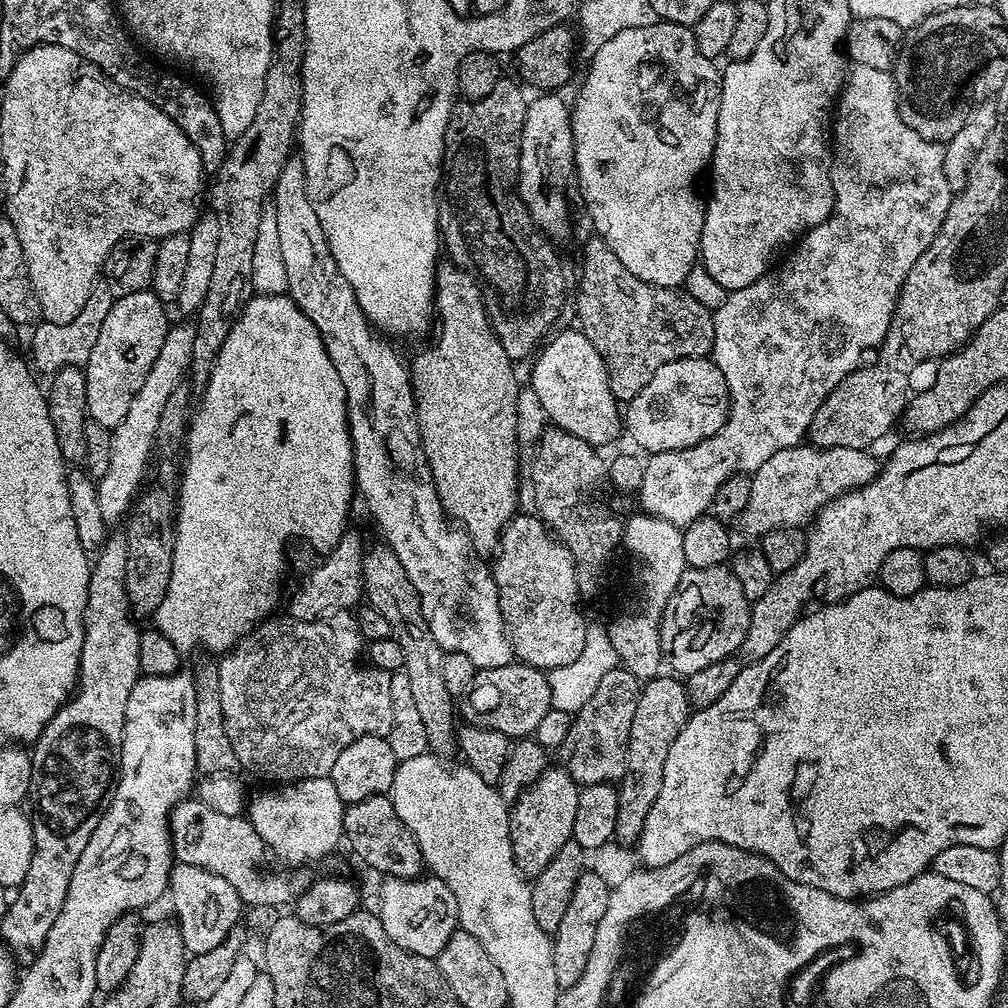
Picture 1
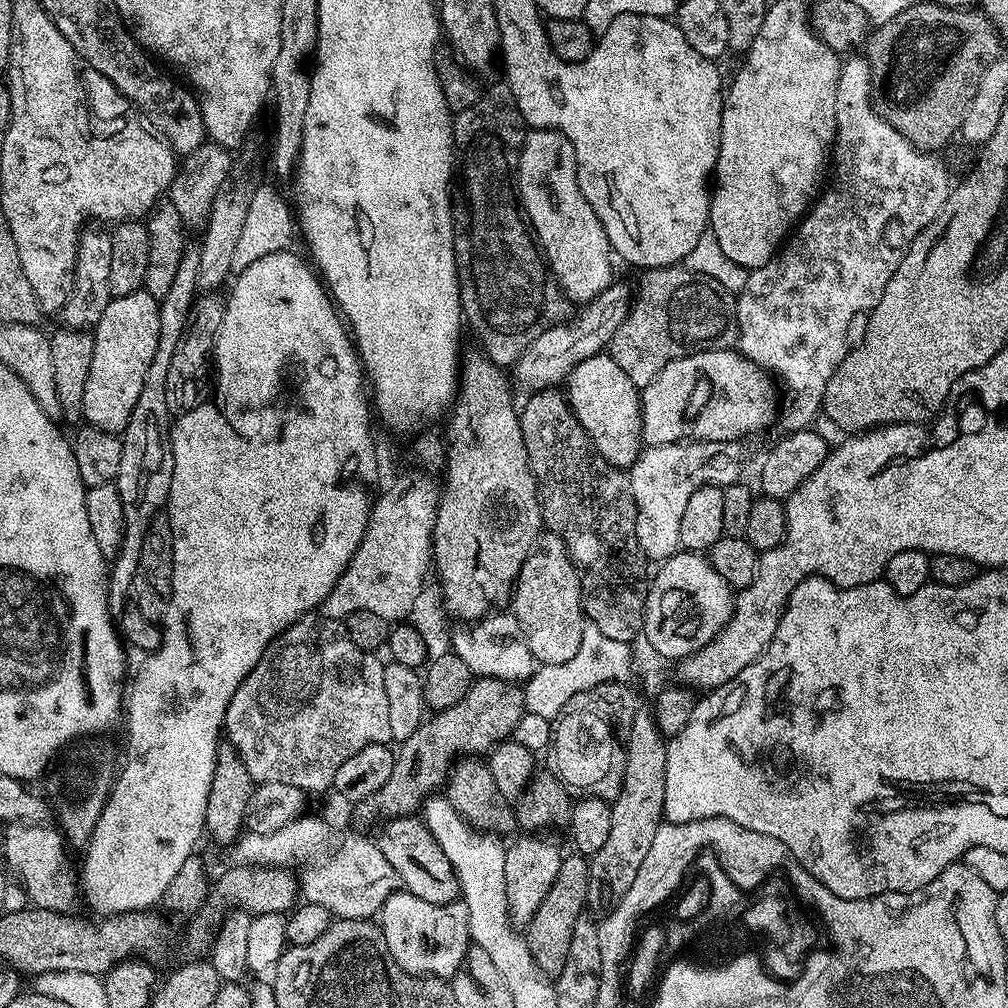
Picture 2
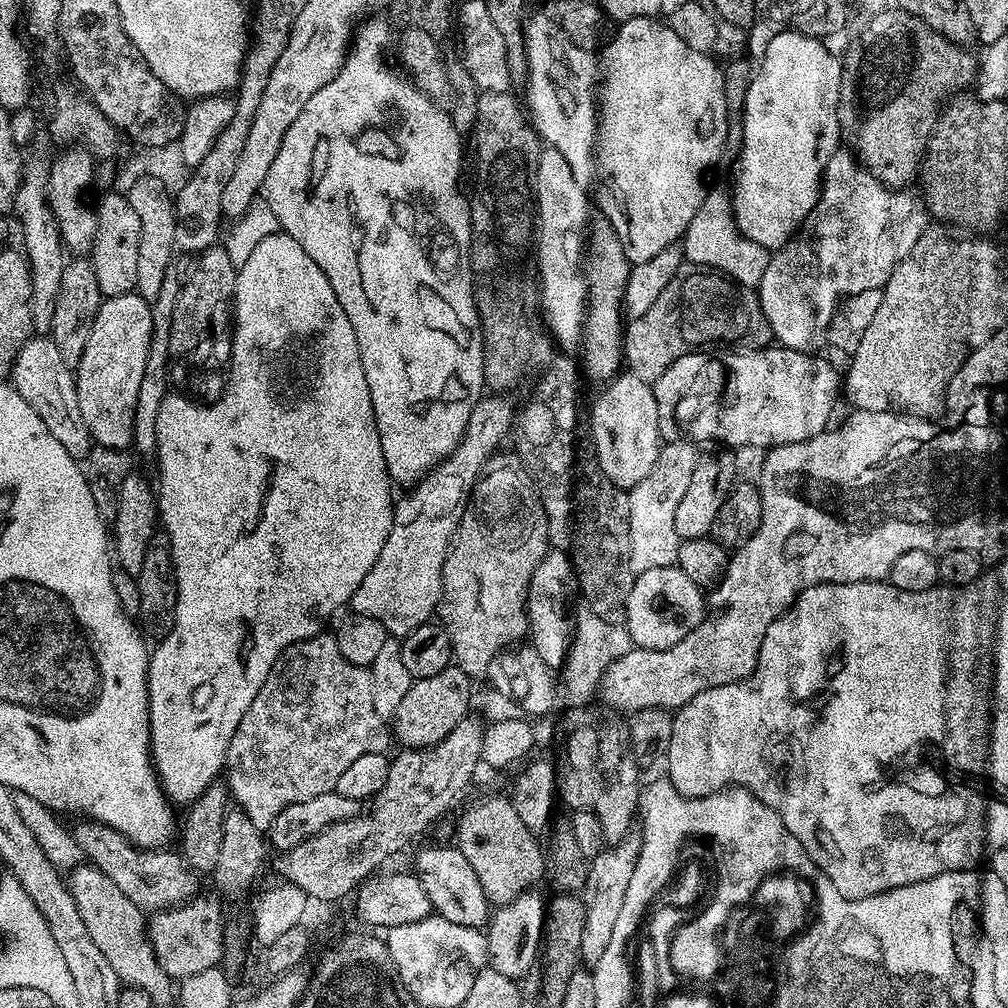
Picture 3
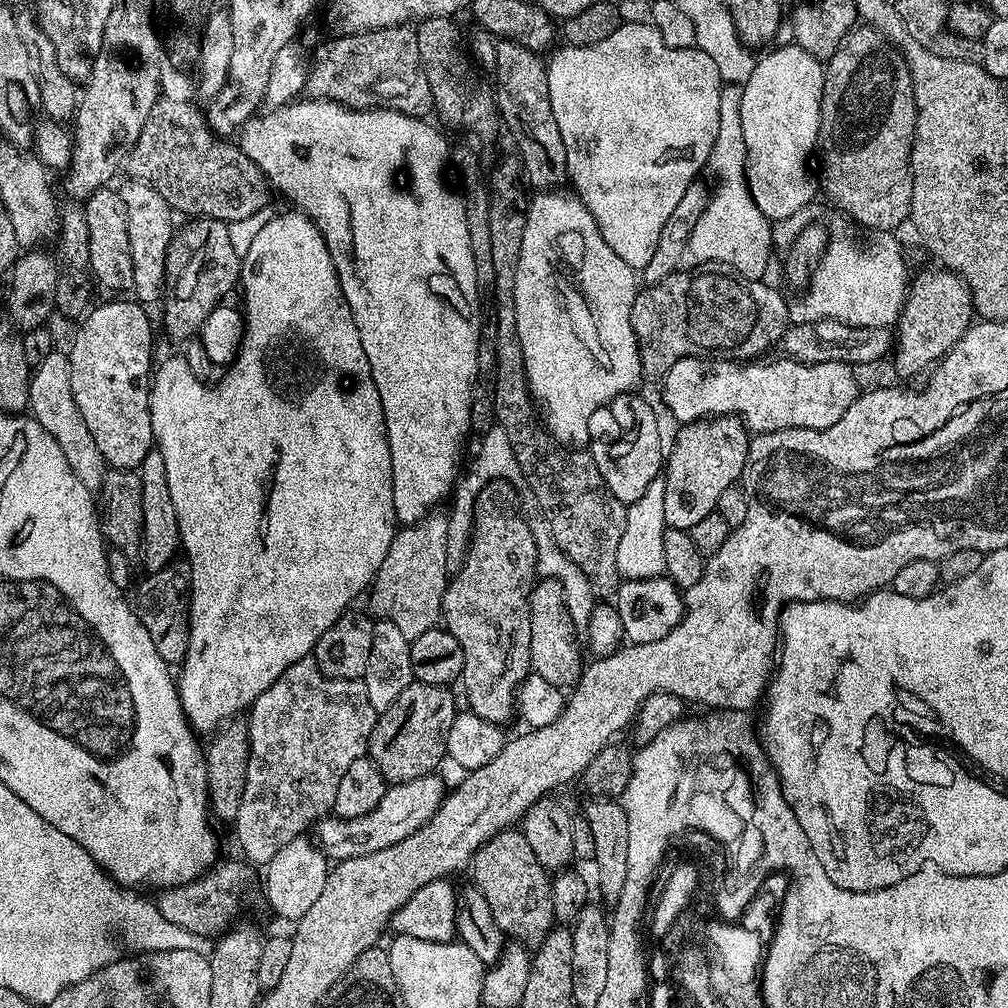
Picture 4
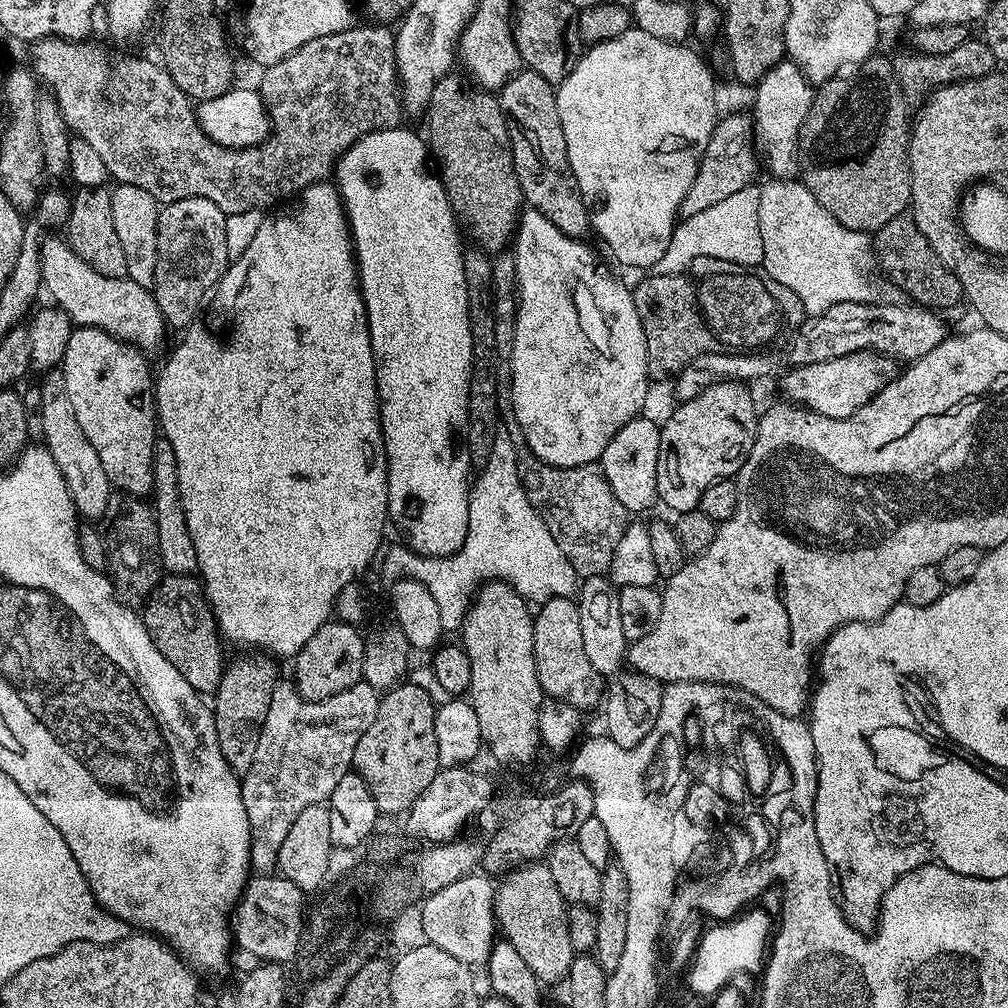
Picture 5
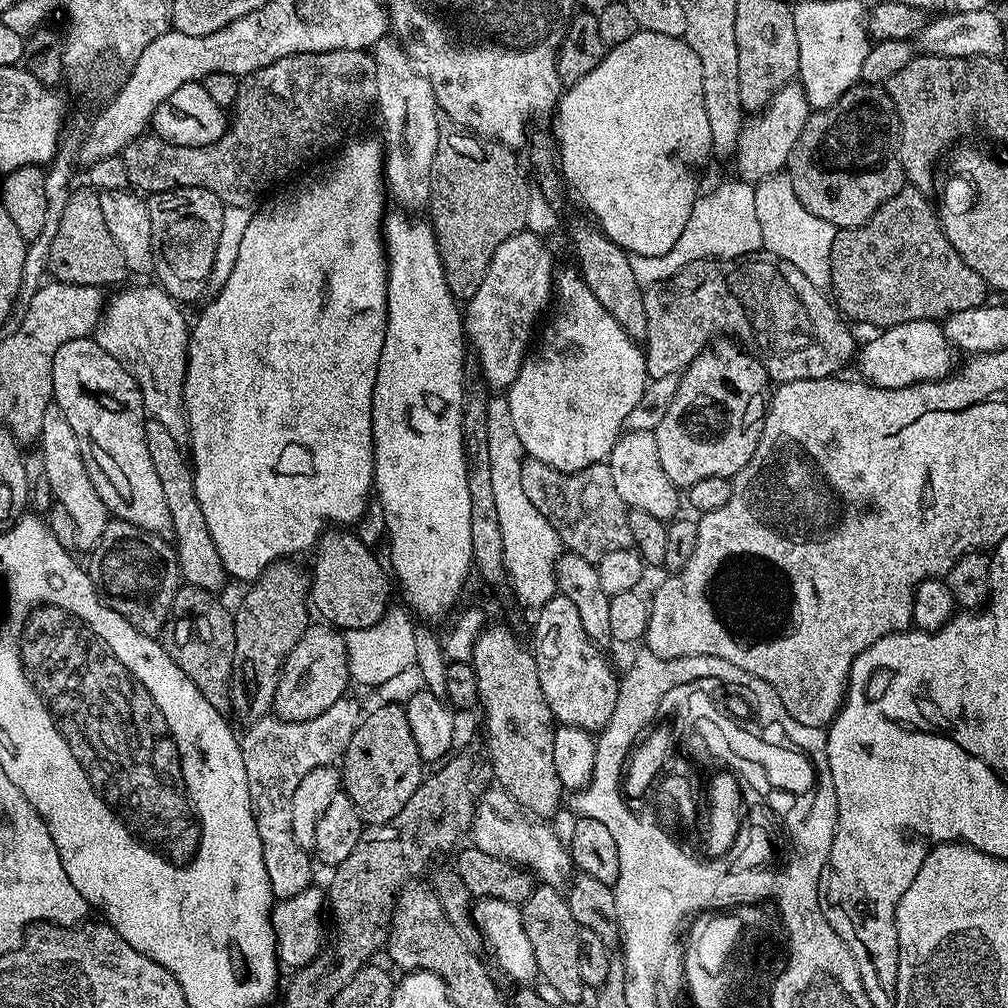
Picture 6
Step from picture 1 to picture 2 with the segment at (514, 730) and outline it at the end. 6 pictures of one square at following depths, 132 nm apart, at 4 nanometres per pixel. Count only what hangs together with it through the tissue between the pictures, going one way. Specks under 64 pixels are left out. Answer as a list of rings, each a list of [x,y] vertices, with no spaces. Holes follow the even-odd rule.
[[[493,676],[473,679],[470,690],[466,690],[466,698],[462,698],[462,702],[454,702],[454,706],[429,715],[421,720],[414,734],[410,734],[410,738],[399,741],[394,752],[394,770],[390,770],[390,779],[386,781],[386,786],[382,786],[382,790],[374,790],[370,798],[359,801],[355,805],[357,814],[364,820],[383,822],[392,820],[395,816],[419,813],[425,800],[445,787],[448,770],[457,758],[480,758],[491,752],[496,745],[511,737],[514,726],[518,726],[524,713],[524,690],[519,683],[499,680]]]

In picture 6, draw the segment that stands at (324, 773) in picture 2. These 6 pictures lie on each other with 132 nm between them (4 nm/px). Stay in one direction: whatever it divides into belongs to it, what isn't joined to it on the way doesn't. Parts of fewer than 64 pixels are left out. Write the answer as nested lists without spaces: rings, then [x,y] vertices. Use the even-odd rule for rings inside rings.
[[[345,698],[336,700],[330,710],[306,722],[286,722],[275,714],[262,716],[251,721],[245,727],[248,729],[244,736],[242,732],[239,737],[254,822],[258,826],[258,838],[262,838],[262,862],[266,862],[266,878],[270,878],[270,890],[277,901],[294,898],[314,884],[313,857],[309,849],[294,842],[294,829],[290,823],[290,802],[294,802],[294,790],[298,790],[298,782],[302,782],[310,770],[335,765],[343,757],[361,719],[359,702]]]

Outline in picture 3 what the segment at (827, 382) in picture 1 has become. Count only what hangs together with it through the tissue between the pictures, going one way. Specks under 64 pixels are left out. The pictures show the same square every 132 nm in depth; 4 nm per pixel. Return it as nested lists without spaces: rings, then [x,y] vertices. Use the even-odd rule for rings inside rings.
[[[837,150],[826,162],[820,197],[814,210],[800,226],[800,231],[772,252],[770,266],[762,274],[758,289],[762,314],[770,326],[775,343],[782,348],[815,353],[828,344],[828,328],[838,307],[847,297],[860,291],[883,289],[896,265],[914,250],[914,242],[930,227],[924,201],[912,190],[888,187],[856,159],[851,150]],[[673,439],[661,447],[658,462],[654,462],[654,470],[638,482],[628,492],[630,502],[630,570],[639,574],[646,570],[662,570],[671,568],[678,558],[680,535],[674,530],[674,514],[678,511],[678,502],[682,494],[686,494],[686,486],[690,486],[690,474],[694,474],[698,453],[688,440]]]

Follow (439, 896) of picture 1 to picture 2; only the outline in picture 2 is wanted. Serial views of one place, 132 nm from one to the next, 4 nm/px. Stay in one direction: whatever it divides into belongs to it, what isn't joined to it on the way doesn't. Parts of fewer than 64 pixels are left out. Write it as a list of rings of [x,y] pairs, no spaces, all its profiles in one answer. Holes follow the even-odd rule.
[[[403,890],[392,892],[390,898],[381,906],[378,913],[380,929],[384,931],[386,946],[390,946],[390,954],[402,970],[406,970],[411,976],[439,976],[451,978],[456,975],[458,969],[464,964],[464,956],[470,947],[468,935],[468,908],[463,899],[457,898],[450,904],[435,904],[434,902],[422,902],[422,898]]]

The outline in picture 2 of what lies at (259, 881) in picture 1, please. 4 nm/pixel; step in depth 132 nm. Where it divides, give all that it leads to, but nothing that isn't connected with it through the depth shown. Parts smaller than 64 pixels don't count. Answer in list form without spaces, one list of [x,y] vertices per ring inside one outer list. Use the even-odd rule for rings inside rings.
[[[302,814],[299,819],[282,826],[282,830],[274,830],[270,834],[258,834],[245,831],[235,844],[231,845],[230,852],[237,865],[263,866],[266,868],[287,868],[298,872],[298,896],[303,903],[326,906],[326,910],[333,917],[341,920],[366,920],[375,917],[381,906],[390,898],[392,892],[401,887],[398,874],[390,862],[386,862],[386,854],[382,854],[379,843],[368,836],[358,836],[354,832],[343,832],[316,816]]]

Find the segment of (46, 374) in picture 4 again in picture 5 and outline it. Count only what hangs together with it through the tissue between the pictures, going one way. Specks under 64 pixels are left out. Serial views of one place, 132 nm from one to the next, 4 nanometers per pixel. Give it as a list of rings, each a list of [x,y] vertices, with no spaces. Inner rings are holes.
[[[52,370],[47,373],[44,384],[39,385],[42,394],[42,444],[48,454],[54,458],[58,470],[62,470],[62,478],[66,482],[66,490],[70,490],[70,498],[74,502],[77,513],[85,521],[96,522],[109,511],[114,500],[112,483],[106,478],[106,470],[102,470],[102,461],[98,459],[98,450],[90,446],[90,438],[78,426],[78,417],[74,414],[74,406],[70,402],[70,394],[66,394],[66,378],[63,371]]]

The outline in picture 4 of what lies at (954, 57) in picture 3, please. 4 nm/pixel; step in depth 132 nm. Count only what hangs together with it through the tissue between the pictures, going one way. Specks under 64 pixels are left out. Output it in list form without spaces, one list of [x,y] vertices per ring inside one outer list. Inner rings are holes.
[[[856,26],[848,33],[840,43],[840,47],[826,60],[824,70],[824,93],[822,94],[822,106],[820,107],[820,138],[818,141],[818,160],[820,156],[820,176],[818,172],[818,184],[824,187],[824,192],[849,216],[857,220],[864,228],[873,228],[873,233],[891,232],[898,229],[900,223],[909,219],[912,210],[912,143],[914,142],[914,130],[916,129],[916,103],[914,102],[914,86],[910,78],[908,63],[904,55],[891,44],[882,33],[875,28]]]

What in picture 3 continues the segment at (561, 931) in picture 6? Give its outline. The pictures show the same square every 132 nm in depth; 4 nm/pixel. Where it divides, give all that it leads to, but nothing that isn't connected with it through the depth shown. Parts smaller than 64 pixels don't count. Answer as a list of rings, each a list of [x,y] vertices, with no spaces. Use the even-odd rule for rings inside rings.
[[[507,795],[484,796],[461,814],[454,844],[462,850],[466,862],[470,862],[477,874],[489,905],[505,904],[542,880],[545,875],[544,849],[536,836],[537,833],[518,818],[518,810],[514,810]]]

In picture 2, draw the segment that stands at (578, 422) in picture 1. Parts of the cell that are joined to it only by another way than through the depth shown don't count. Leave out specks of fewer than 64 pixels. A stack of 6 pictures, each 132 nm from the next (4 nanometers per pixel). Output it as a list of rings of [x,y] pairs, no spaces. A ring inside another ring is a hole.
[[[601,354],[578,362],[566,379],[568,405],[578,422],[592,439],[592,445],[603,452],[603,457],[614,461],[621,470],[631,469],[642,451],[642,418],[640,417],[641,389],[626,378],[622,366],[614,358]]]

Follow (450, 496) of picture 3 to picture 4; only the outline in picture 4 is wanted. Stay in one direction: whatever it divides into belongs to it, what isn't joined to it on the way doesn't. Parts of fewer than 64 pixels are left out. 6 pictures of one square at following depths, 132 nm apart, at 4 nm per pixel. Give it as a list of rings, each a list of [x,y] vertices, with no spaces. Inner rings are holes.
[[[433,510],[417,524],[401,527],[390,542],[390,550],[386,550],[386,558],[382,558],[382,566],[378,566],[378,574],[370,585],[375,615],[394,622],[409,642],[418,638],[418,634],[426,634],[426,630],[437,627],[442,620],[440,607],[450,579],[446,554],[448,519],[445,513]]]

